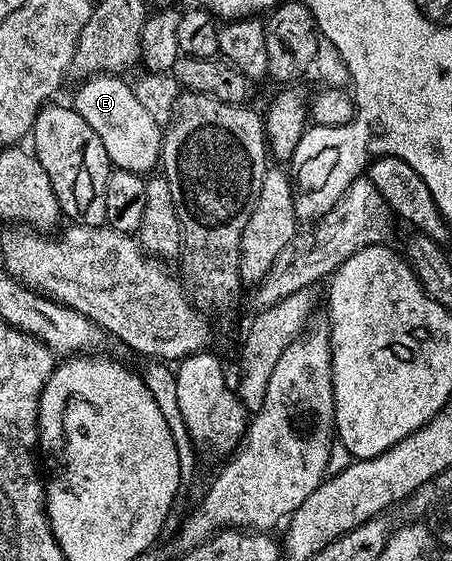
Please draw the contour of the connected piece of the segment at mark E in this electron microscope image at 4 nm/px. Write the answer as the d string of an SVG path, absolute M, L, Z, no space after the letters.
M117 73L88 76L82 82L85 84L74 93L71 106L91 129L95 129L95 133L99 133L99 141L103 141L103 149L107 149L107 157L114 168L149 173L158 166L161 158L163 127L158 119L147 113L147 109L143 109L132 86L121 78Z

